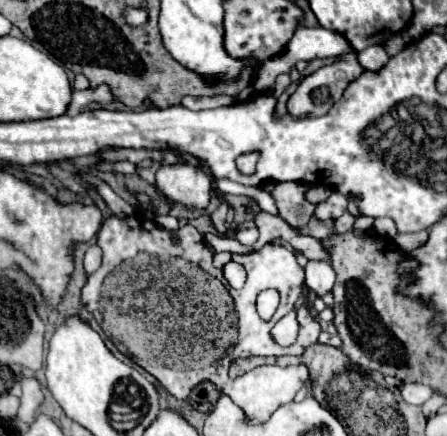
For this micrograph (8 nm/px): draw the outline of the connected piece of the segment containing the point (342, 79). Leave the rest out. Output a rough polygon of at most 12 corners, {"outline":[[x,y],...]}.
{"outline":[[348,50],[300,82],[288,112],[326,114],[362,72]]}

